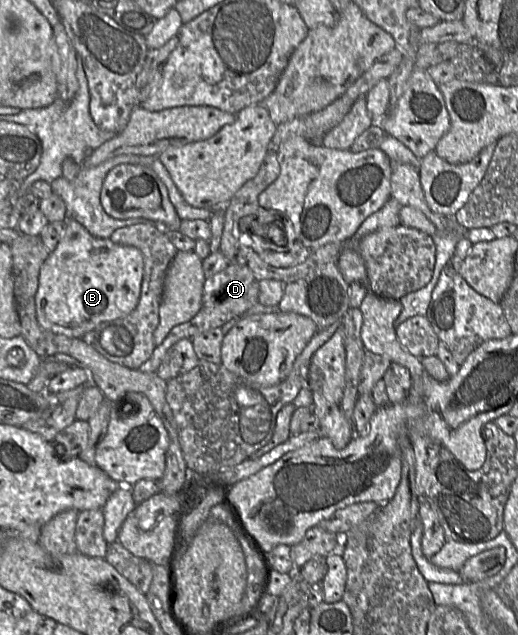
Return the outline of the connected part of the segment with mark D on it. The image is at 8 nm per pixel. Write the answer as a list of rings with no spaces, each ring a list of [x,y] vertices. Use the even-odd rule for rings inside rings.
[[[228,263],[220,272],[206,278],[203,286],[202,305],[198,313],[190,320],[174,326],[163,342],[154,348],[151,357],[138,369],[142,372],[156,372],[167,350],[180,339],[193,337],[221,327],[223,324],[241,315],[258,302],[259,280],[257,280],[246,264]]]

